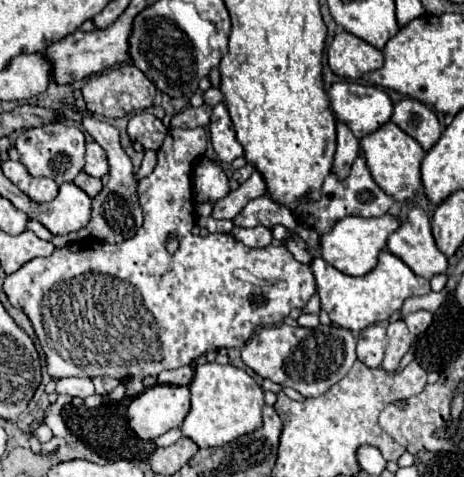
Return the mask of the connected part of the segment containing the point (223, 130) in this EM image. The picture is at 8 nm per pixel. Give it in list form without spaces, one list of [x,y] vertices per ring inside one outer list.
[[[217,104],[211,114],[211,124],[209,124],[209,134],[211,134],[211,144],[219,156],[221,162],[233,162],[235,158],[243,156],[243,146],[235,138],[233,122],[229,118],[229,112],[225,104]]]

